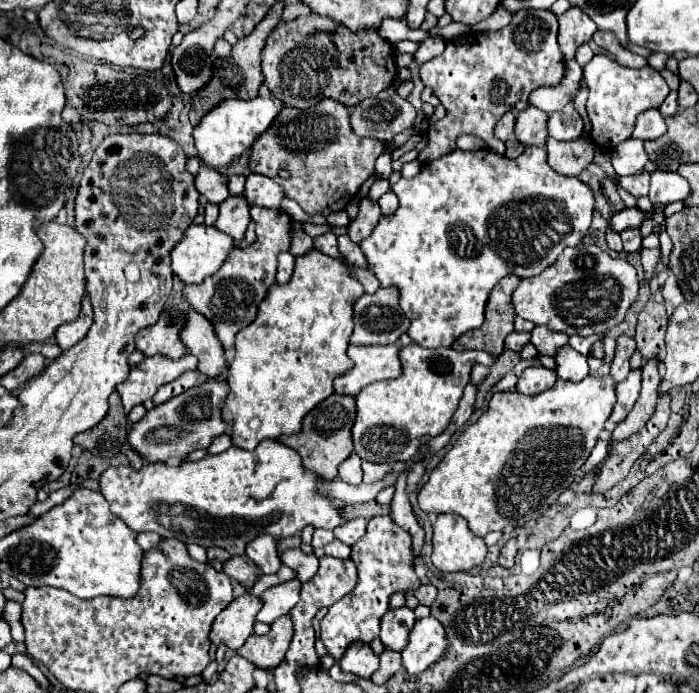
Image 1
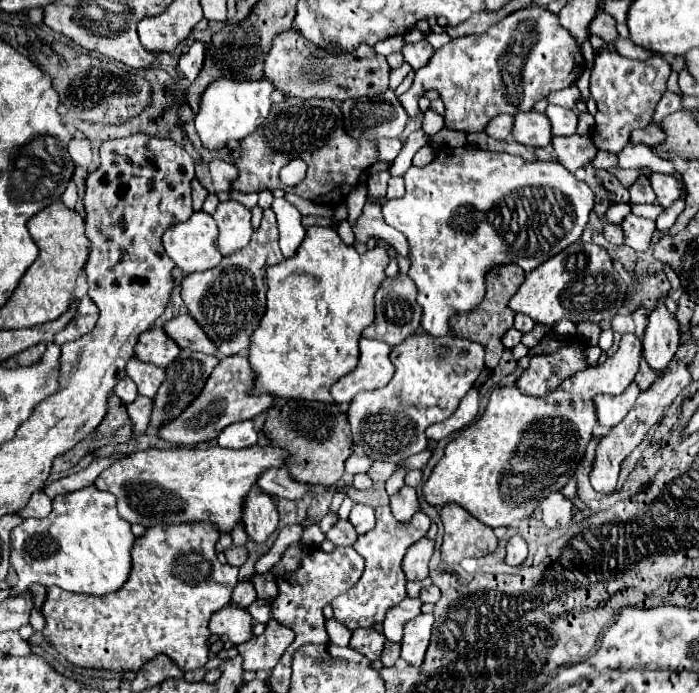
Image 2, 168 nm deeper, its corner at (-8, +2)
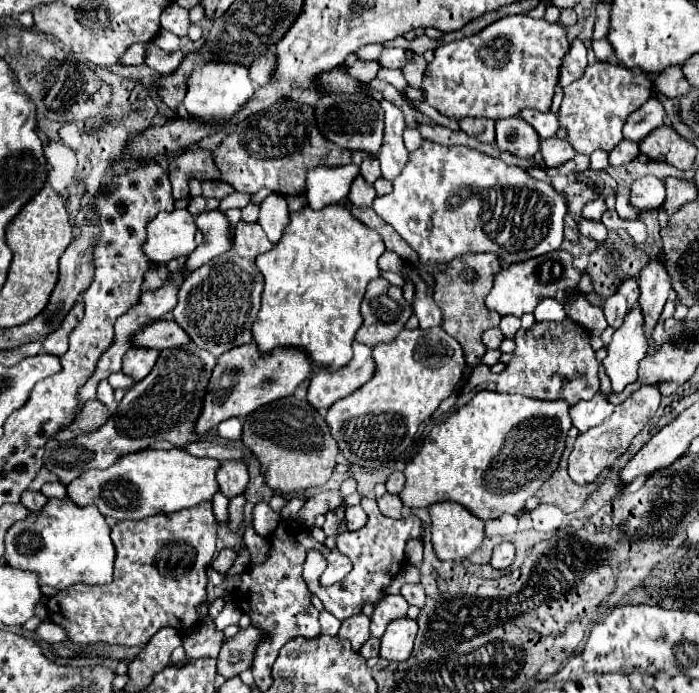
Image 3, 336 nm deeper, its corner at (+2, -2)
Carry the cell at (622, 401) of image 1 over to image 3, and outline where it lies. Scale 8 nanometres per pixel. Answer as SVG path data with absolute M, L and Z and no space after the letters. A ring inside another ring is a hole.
M601 365L598 371L600 382L600 391L590 399L590 401L580 401L576 405L570 407L570 417L572 417L572 425L584 433L592 427L598 427L604 419L608 419L614 411L614 405L610 403L610 395L612 395L612 387L608 377L606 377L605 369Z

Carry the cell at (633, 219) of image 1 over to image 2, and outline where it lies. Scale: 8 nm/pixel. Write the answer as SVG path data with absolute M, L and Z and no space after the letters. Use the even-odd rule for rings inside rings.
M614 203L614 207L610 207L610 211L606 211L606 219L614 225L622 223L622 219L630 213L630 205L628 203Z

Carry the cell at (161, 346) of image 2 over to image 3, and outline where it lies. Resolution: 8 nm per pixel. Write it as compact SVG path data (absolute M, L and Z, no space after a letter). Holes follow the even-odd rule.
M130 347L124 355L124 363L122 363L122 371L130 377L134 377L136 381L144 379L154 363L158 359L158 351L156 349L146 349L146 347Z

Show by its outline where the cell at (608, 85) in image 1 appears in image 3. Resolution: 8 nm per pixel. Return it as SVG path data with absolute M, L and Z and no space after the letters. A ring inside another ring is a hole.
M598 61L586 67L586 73L576 83L564 87L564 101L558 109L560 125L568 131L566 141L584 155L590 155L596 149L612 151L624 137L622 127L630 113L640 109L652 97L654 83L640 71L632 71L628 67L612 65L606 61Z

